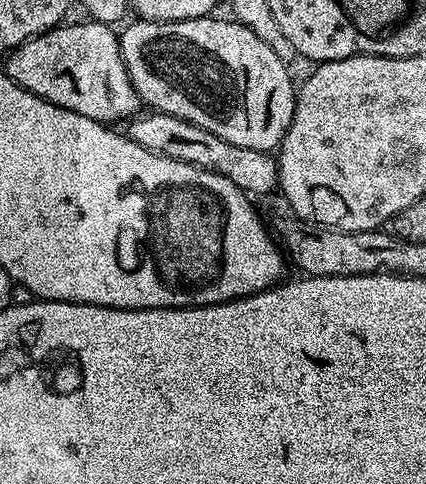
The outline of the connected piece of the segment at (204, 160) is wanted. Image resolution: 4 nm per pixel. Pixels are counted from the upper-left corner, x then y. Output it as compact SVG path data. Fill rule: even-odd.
M146 110L130 117L124 132L132 142L136 142L136 146L144 146L144 150L152 154L176 158L176 162L188 162L192 166L212 170L228 178L228 182L235 184L241 192L245 192L251 198L266 196L278 188L278 162L270 152L248 150L248 146L232 146L232 142L216 138L212 130L204 130L204 126L196 126L184 118Z

